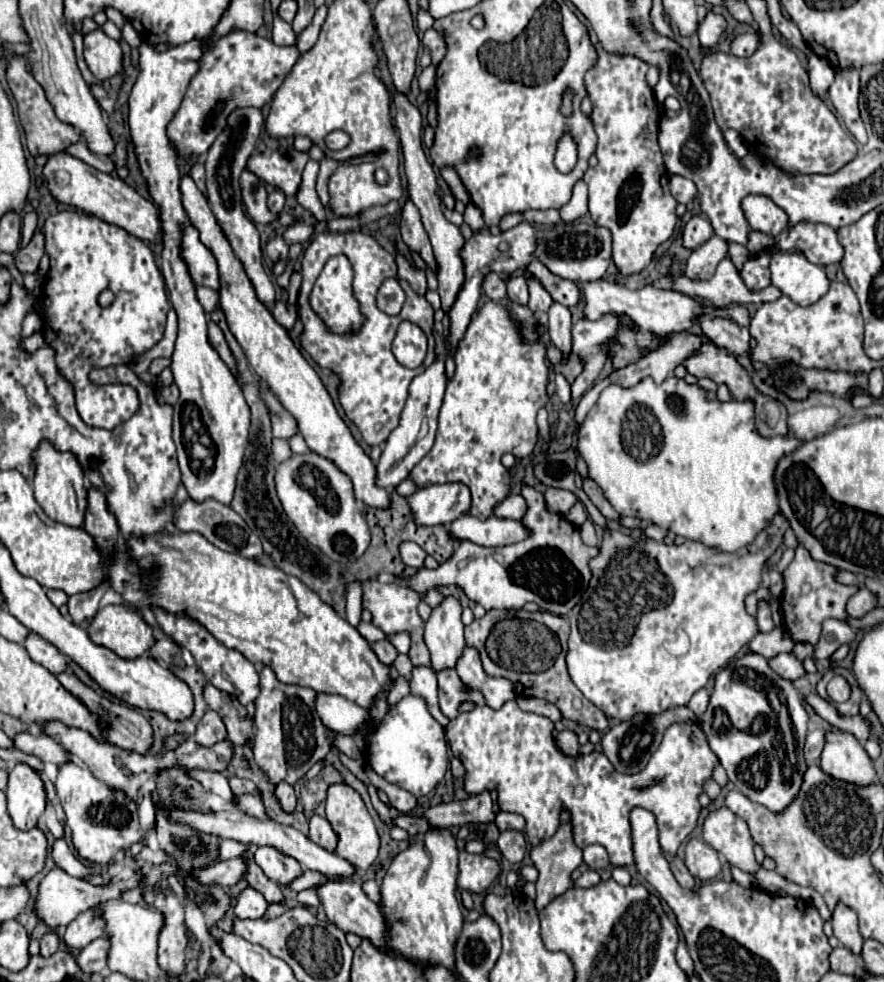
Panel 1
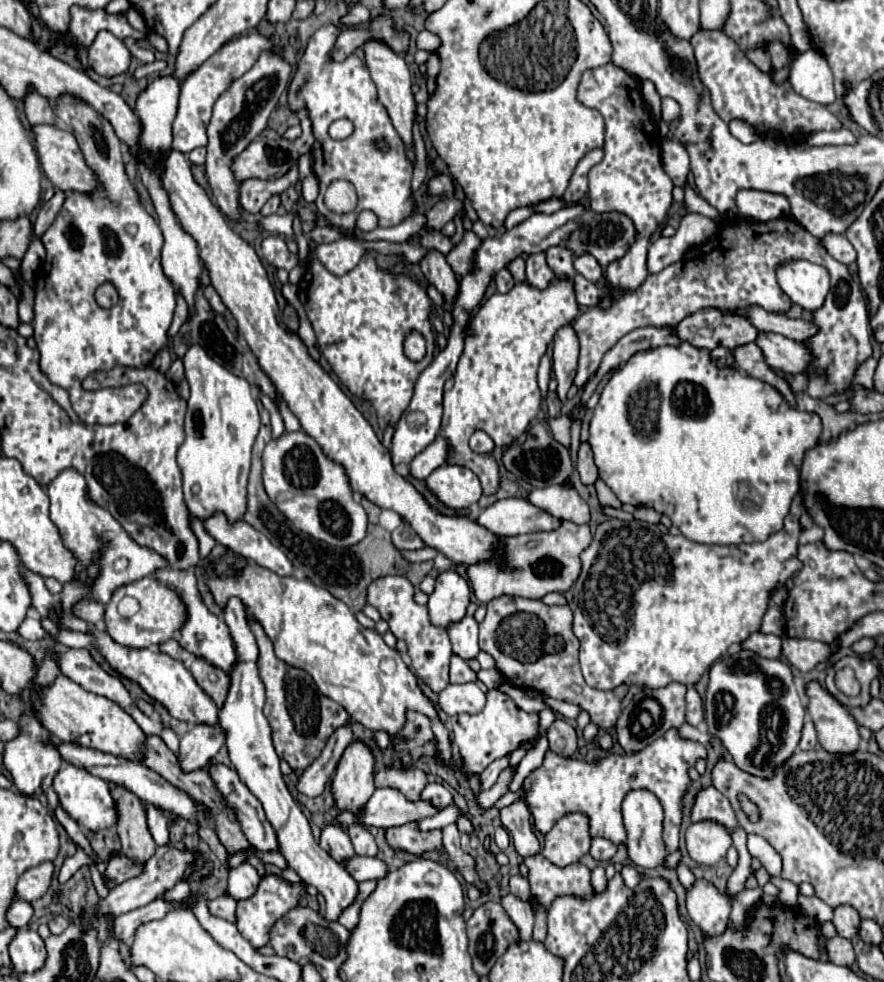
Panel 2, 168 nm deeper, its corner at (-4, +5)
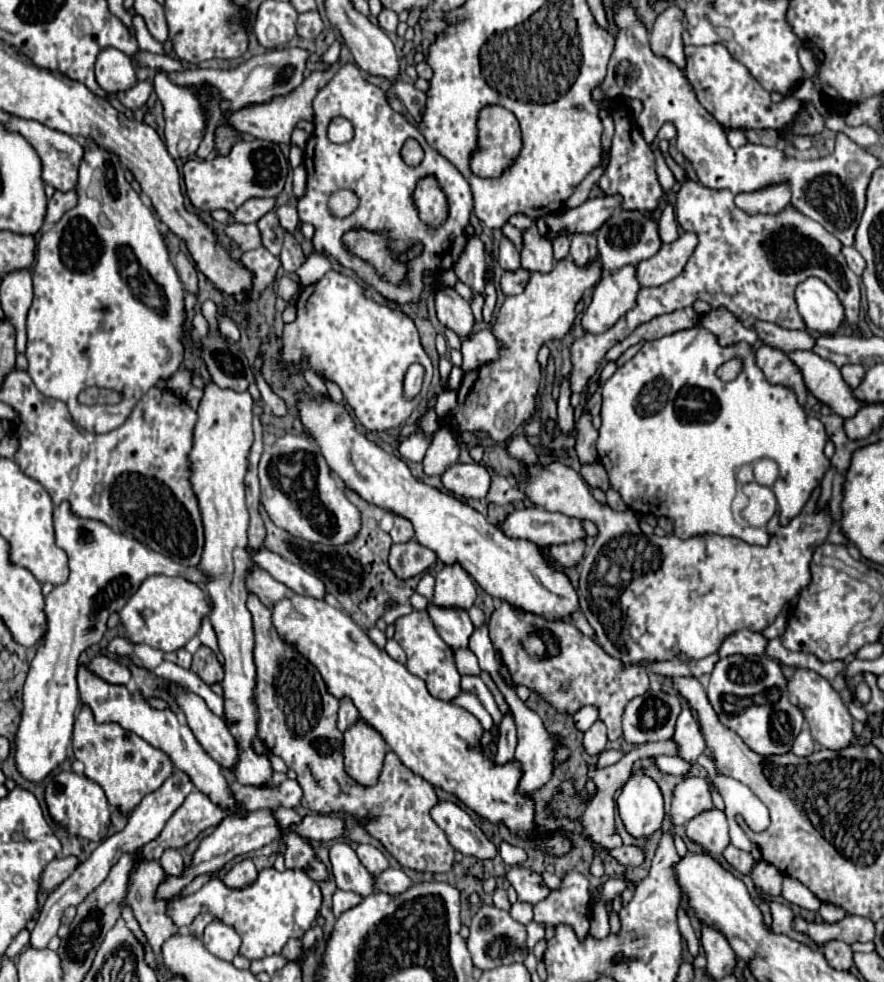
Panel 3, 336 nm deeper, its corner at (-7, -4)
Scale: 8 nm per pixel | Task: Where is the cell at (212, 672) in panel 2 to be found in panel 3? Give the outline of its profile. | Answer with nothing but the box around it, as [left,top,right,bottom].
[192,645,224,685]

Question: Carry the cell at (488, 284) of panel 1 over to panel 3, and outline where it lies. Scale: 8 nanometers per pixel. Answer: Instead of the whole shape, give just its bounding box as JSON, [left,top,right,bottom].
[500,269,530,295]

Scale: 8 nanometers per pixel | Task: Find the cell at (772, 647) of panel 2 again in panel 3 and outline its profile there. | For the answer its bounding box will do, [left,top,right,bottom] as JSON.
[718,631,768,657]

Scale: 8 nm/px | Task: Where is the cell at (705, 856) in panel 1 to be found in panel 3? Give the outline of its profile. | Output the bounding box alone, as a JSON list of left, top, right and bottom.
[686,809,728,857]

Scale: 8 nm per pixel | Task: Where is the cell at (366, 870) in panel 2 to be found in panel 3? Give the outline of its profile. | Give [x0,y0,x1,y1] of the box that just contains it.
[374,867,412,895]

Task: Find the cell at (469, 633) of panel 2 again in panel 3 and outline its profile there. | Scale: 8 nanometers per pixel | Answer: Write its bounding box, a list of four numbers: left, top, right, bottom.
[428,605,474,651]

